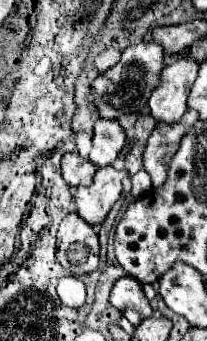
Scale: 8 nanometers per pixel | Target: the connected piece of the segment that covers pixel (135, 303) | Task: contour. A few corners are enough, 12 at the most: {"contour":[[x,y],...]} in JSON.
{"contour":[[134,277],[114,283],[110,303],[132,325],[152,315]]}

